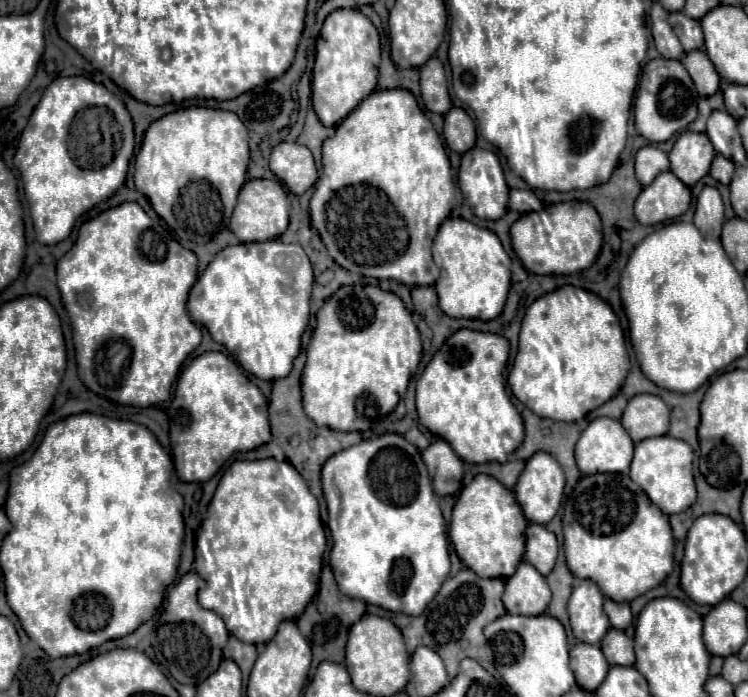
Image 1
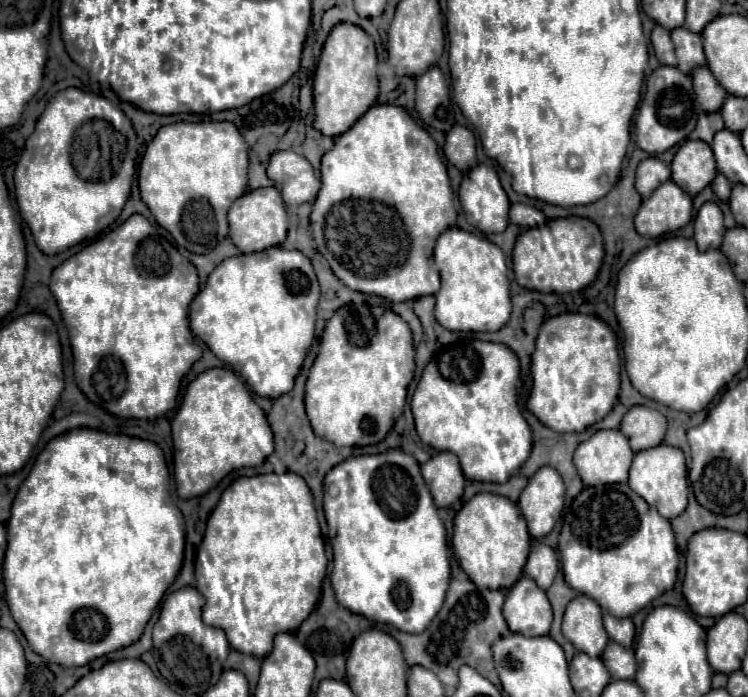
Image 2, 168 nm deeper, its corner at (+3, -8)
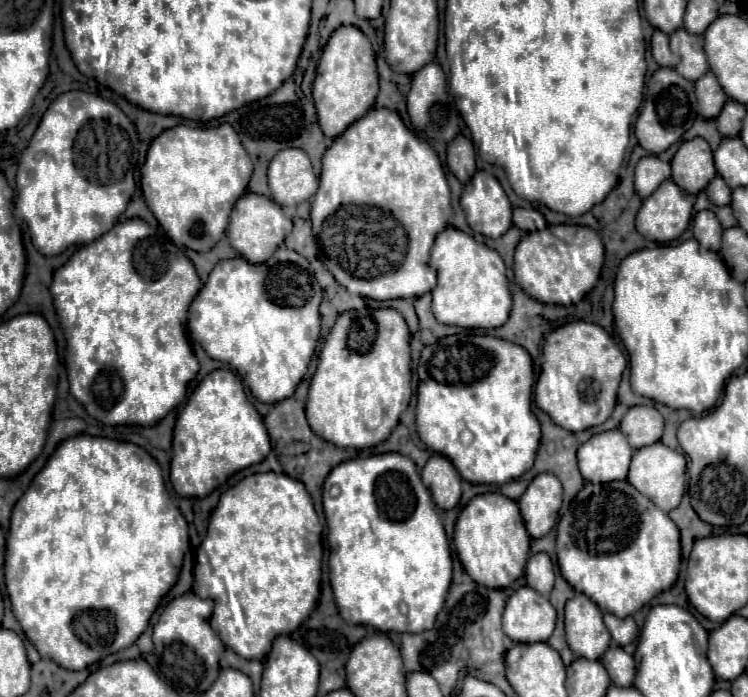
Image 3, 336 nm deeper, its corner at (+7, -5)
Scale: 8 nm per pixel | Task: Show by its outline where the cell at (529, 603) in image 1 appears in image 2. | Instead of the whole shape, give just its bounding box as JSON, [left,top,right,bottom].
[502,576,552,636]

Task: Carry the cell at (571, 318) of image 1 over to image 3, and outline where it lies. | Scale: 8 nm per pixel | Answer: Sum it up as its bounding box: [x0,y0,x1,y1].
[534,321,626,431]

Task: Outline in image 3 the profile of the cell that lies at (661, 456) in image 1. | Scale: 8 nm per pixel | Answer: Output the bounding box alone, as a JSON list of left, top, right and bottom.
[628,443,686,513]

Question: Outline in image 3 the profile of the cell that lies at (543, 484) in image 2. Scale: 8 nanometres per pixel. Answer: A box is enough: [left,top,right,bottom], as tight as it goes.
[518,473,562,539]

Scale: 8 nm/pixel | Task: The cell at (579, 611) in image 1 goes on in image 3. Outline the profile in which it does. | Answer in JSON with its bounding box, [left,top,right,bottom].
[566,593,610,661]

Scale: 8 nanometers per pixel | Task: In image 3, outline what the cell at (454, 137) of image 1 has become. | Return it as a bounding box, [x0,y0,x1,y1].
[448,135,476,185]

